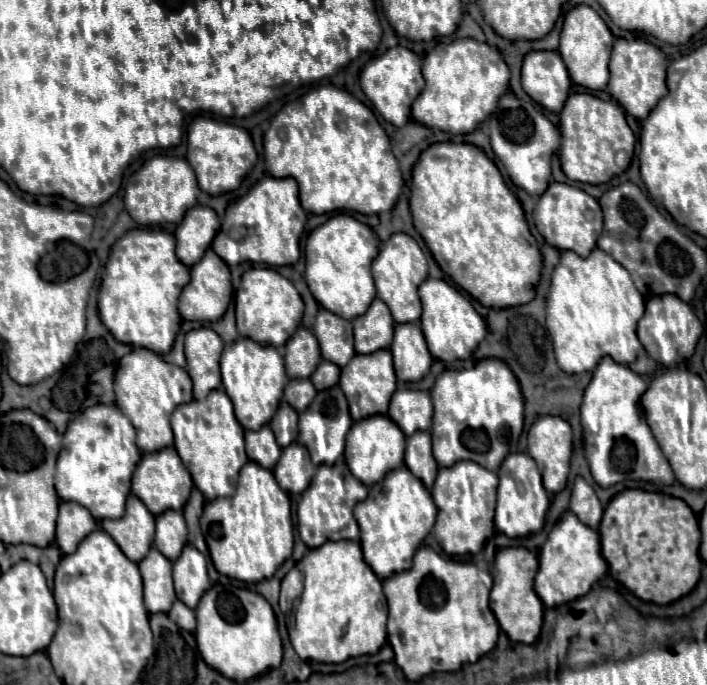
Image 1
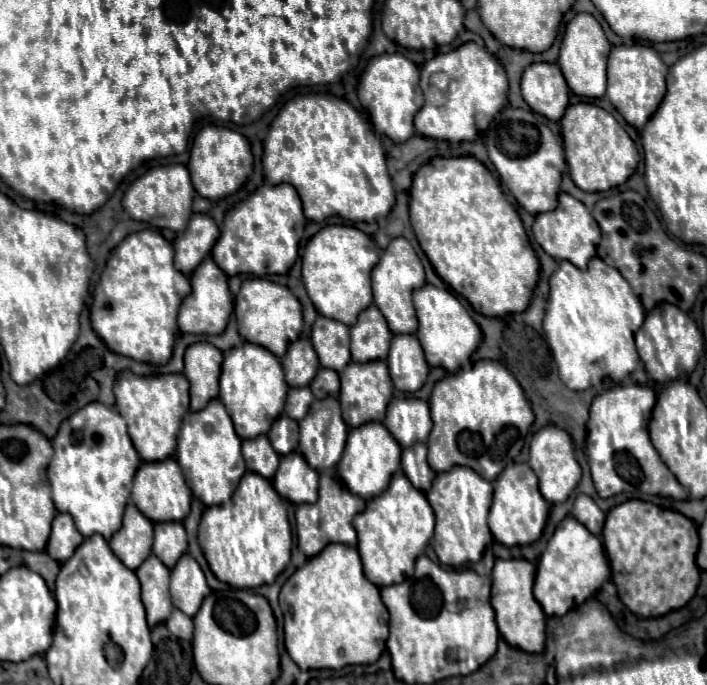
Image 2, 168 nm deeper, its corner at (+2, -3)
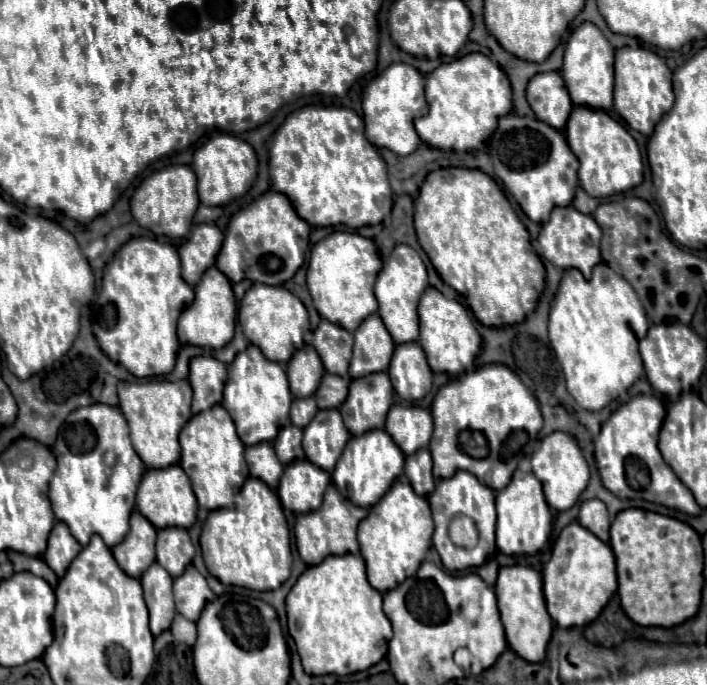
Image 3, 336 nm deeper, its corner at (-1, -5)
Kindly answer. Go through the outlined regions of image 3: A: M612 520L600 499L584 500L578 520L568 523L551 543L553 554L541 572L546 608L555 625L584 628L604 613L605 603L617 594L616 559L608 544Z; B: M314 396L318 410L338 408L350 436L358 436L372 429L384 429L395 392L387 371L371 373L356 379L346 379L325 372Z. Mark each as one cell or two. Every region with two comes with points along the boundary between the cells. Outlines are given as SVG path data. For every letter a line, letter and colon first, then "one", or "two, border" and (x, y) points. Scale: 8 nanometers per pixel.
A: two, border (577, 521), (600, 540), (607, 543)
B: two, border (349, 379), (345, 400), (339, 408)

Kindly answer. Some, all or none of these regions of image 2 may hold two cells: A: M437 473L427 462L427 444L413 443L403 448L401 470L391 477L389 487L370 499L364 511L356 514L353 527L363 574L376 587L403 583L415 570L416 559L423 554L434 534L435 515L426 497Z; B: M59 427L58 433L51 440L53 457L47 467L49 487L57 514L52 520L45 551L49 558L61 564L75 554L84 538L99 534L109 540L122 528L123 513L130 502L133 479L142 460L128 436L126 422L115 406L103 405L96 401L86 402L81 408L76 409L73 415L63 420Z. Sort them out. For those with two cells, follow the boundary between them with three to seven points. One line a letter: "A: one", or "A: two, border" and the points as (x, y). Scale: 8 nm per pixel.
A: two, border (402, 469), (408, 480), (425, 494)
B: two, border (57, 512), (68, 514), (75, 528), (85, 537)

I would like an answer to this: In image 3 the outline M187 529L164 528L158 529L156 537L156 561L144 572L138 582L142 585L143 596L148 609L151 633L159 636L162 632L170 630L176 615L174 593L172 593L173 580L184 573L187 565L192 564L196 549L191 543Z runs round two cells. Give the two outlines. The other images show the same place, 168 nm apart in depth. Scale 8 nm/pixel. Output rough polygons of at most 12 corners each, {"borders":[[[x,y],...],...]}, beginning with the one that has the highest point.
{"borders":[[[158,529],[156,560],[171,577],[192,564],[187,529]],[[157,560],[138,579],[151,633],[170,630],[174,578]]]}

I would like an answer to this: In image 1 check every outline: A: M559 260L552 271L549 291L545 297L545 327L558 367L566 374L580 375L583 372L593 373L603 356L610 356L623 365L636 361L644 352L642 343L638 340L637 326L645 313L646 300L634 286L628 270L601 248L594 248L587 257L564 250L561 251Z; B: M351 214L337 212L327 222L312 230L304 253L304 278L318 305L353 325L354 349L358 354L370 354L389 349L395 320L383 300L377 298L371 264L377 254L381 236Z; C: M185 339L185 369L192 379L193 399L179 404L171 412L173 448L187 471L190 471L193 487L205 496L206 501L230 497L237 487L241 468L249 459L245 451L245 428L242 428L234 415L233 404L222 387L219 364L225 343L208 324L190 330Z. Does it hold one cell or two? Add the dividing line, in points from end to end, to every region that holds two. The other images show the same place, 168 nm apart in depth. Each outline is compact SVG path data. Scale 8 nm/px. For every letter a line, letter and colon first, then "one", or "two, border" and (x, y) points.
A: one
B: two, border (376, 296), (365, 311), (351, 321)
C: two, border (221, 387), (210, 391), (202, 399), (193, 399)

